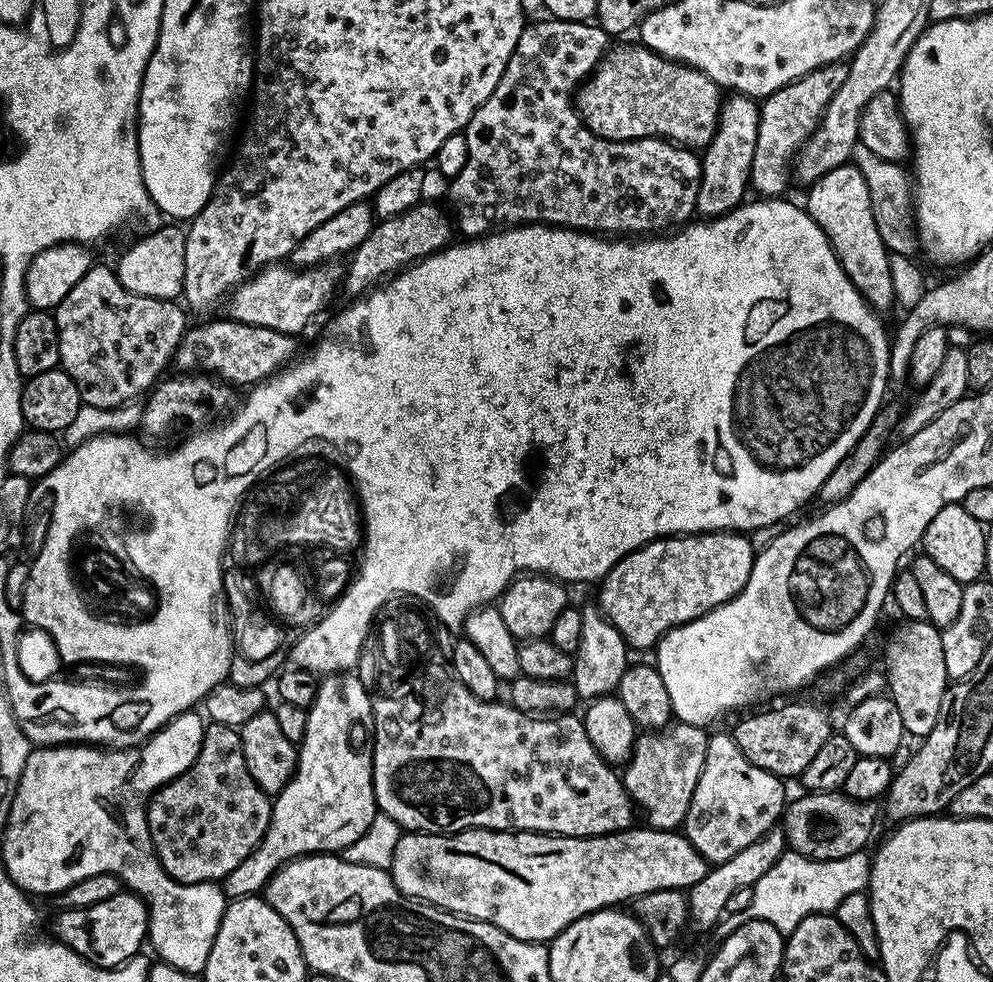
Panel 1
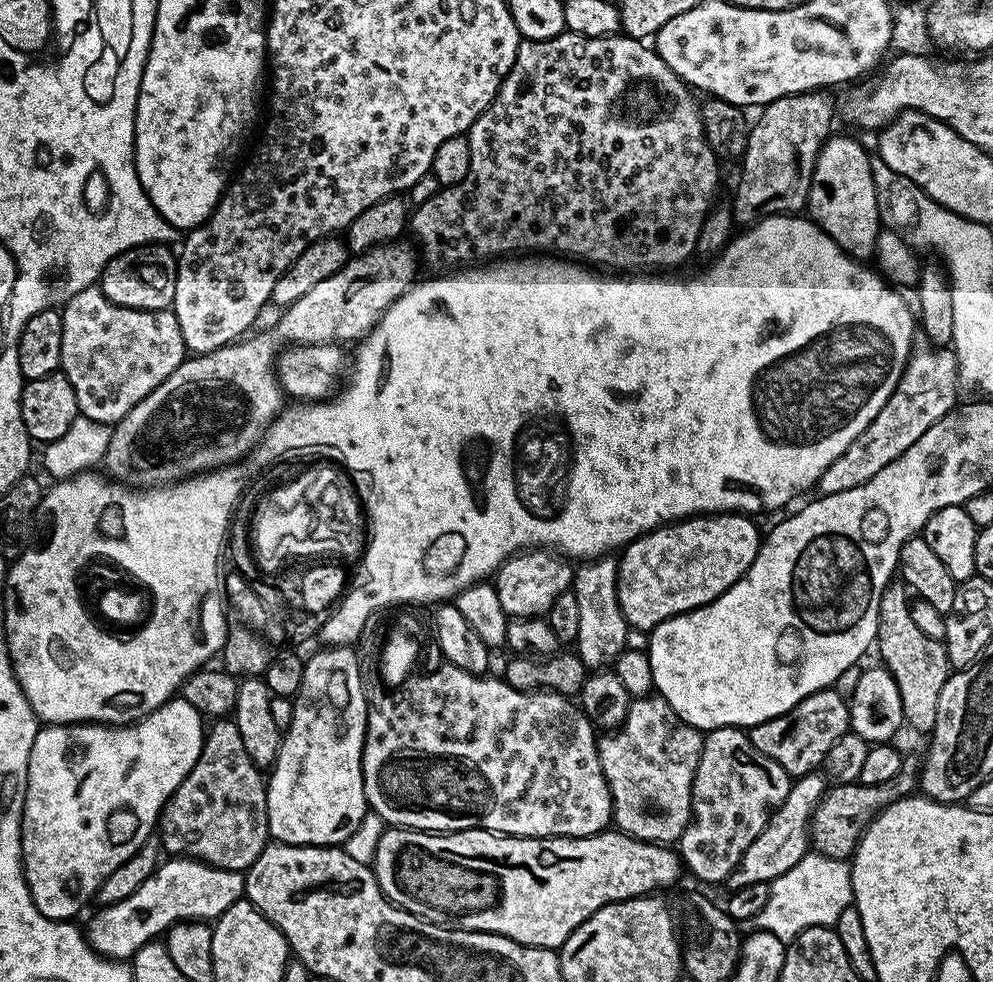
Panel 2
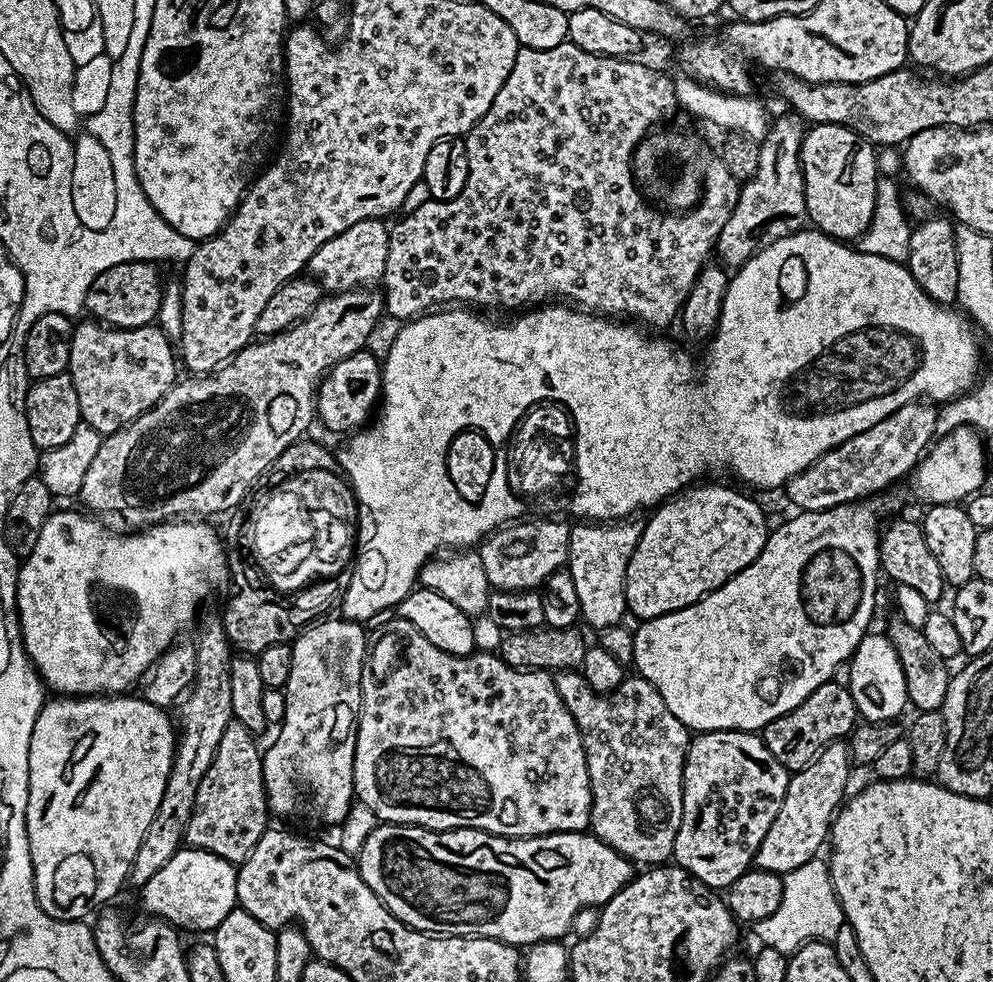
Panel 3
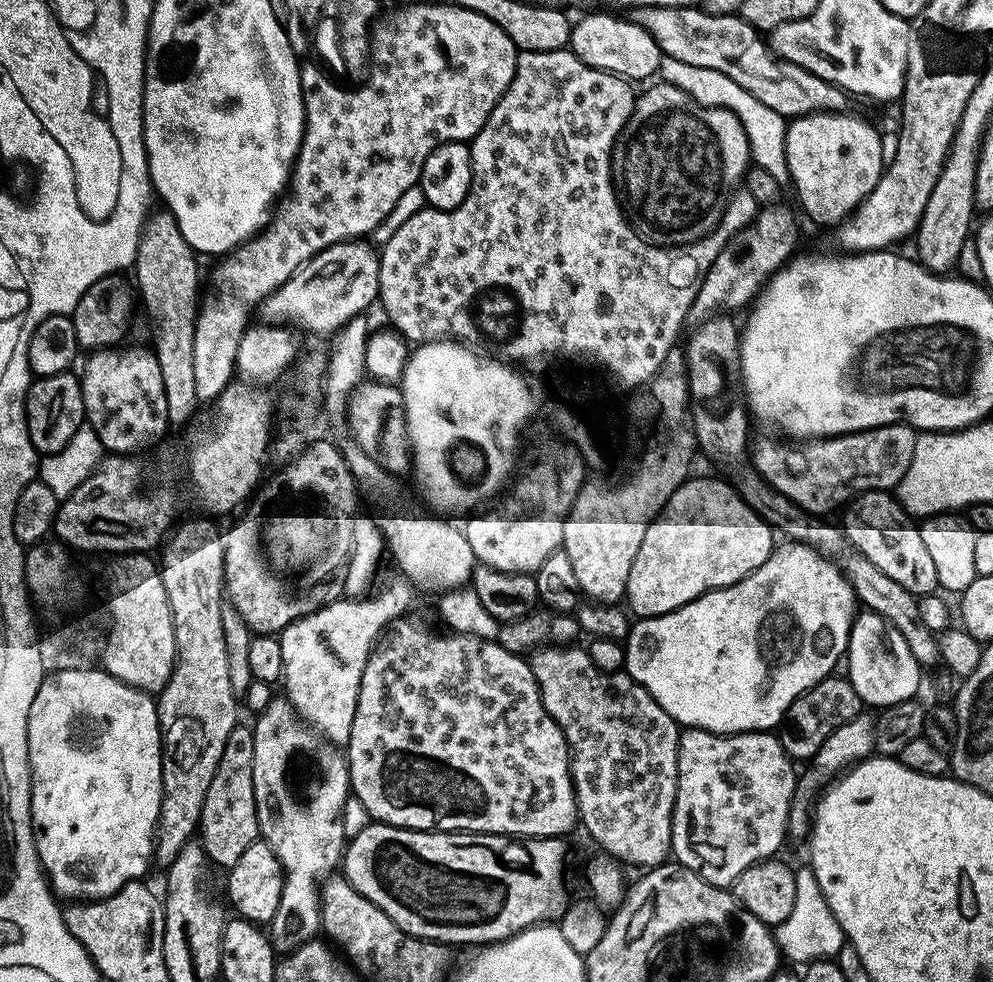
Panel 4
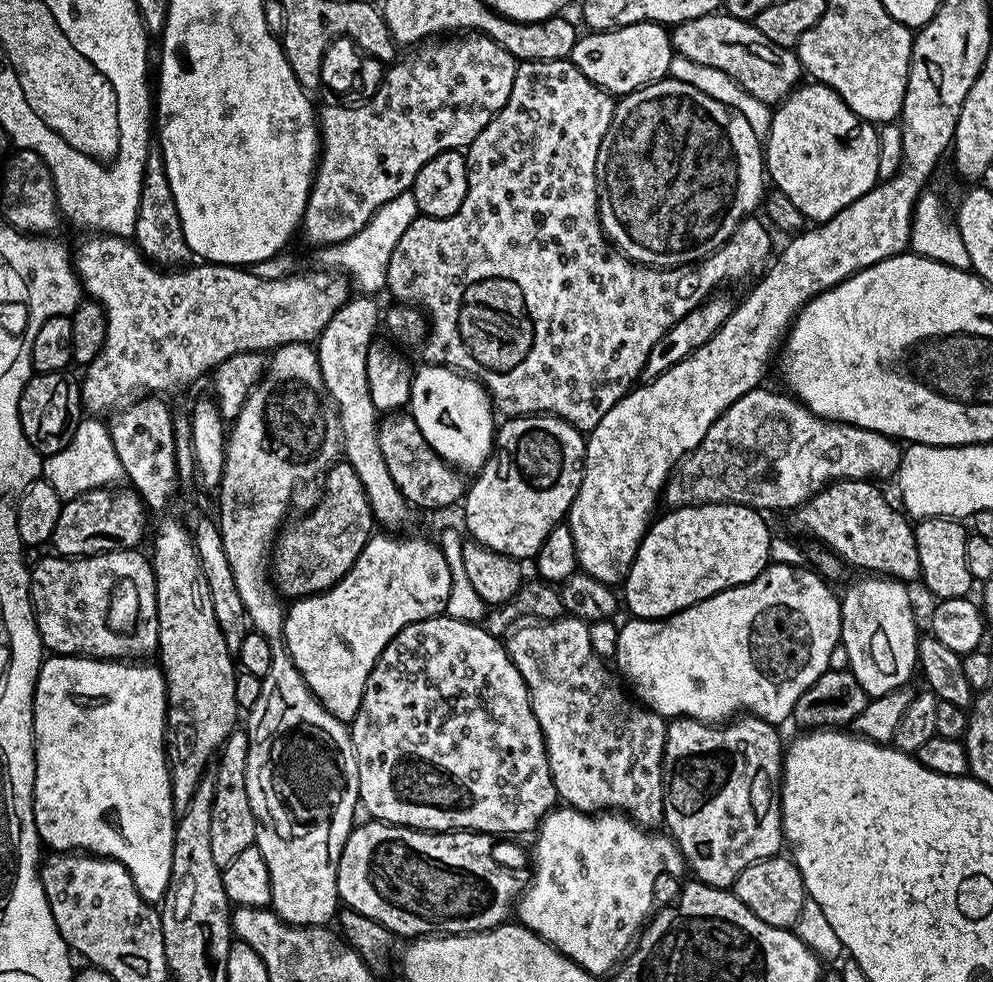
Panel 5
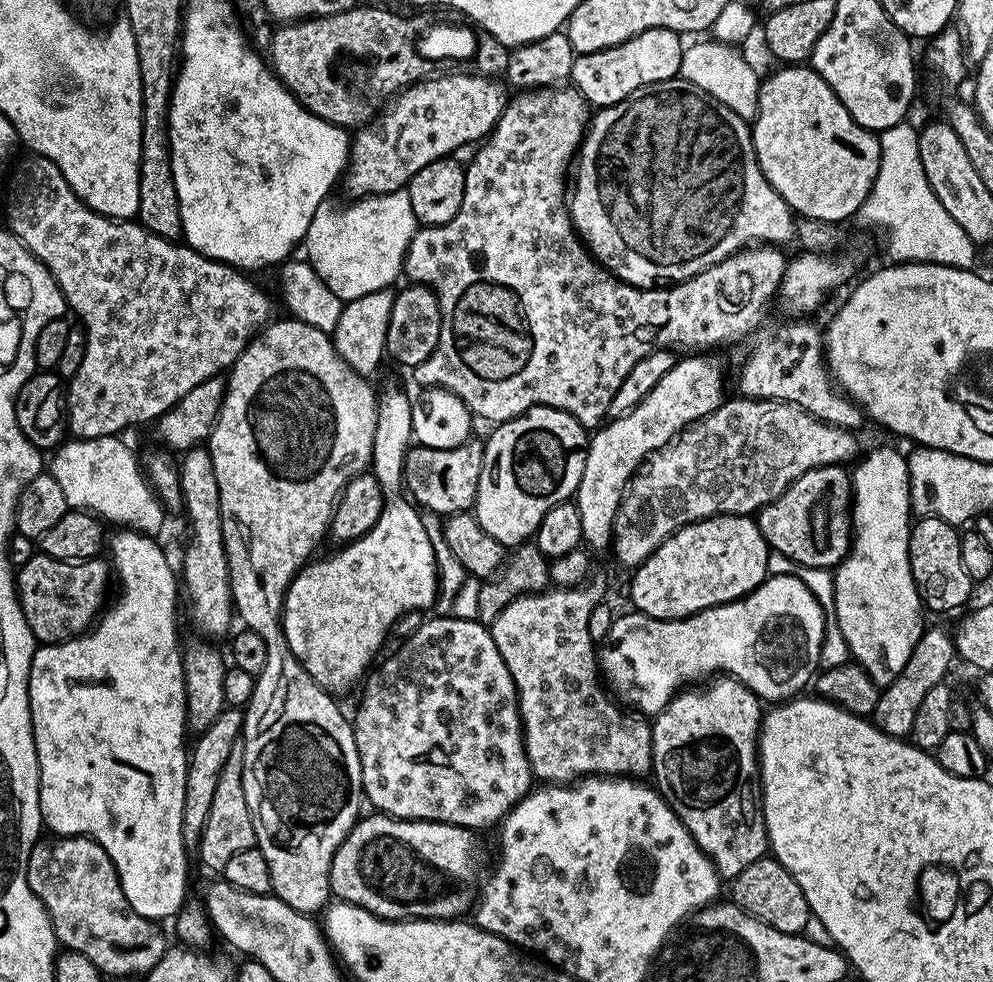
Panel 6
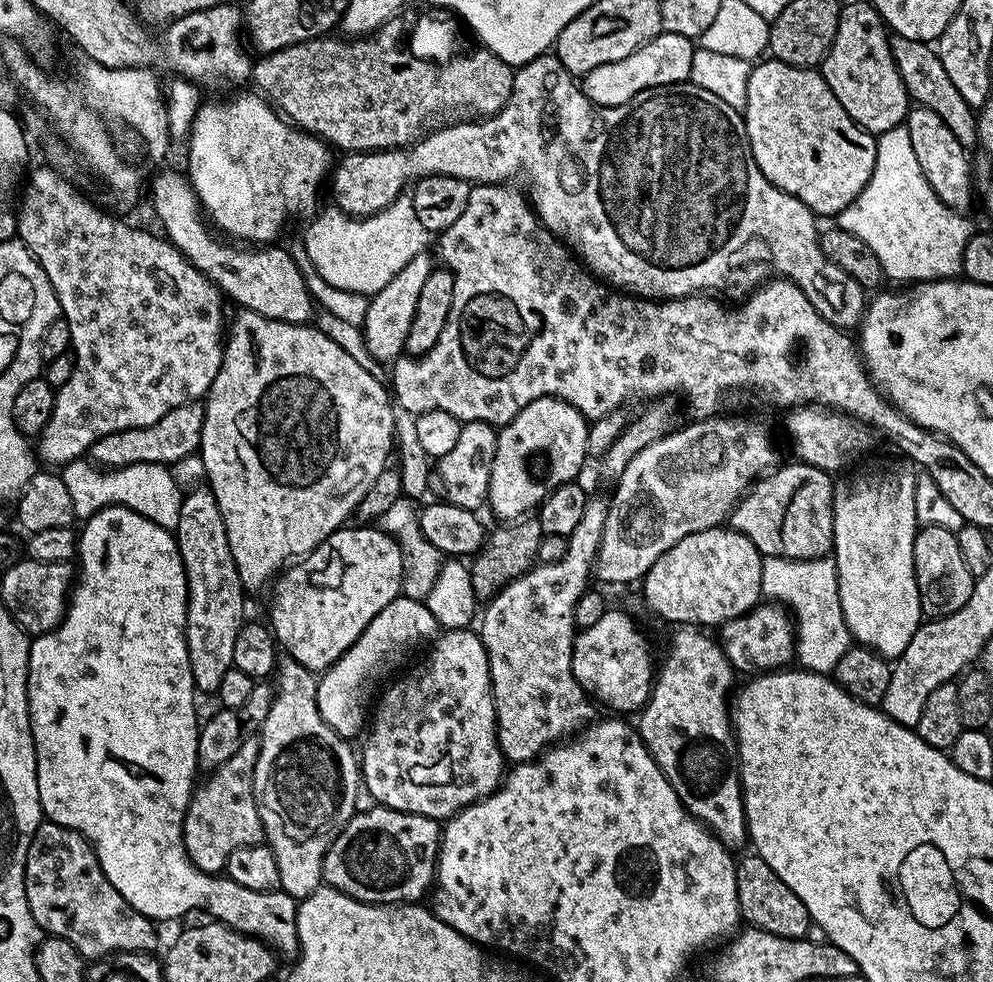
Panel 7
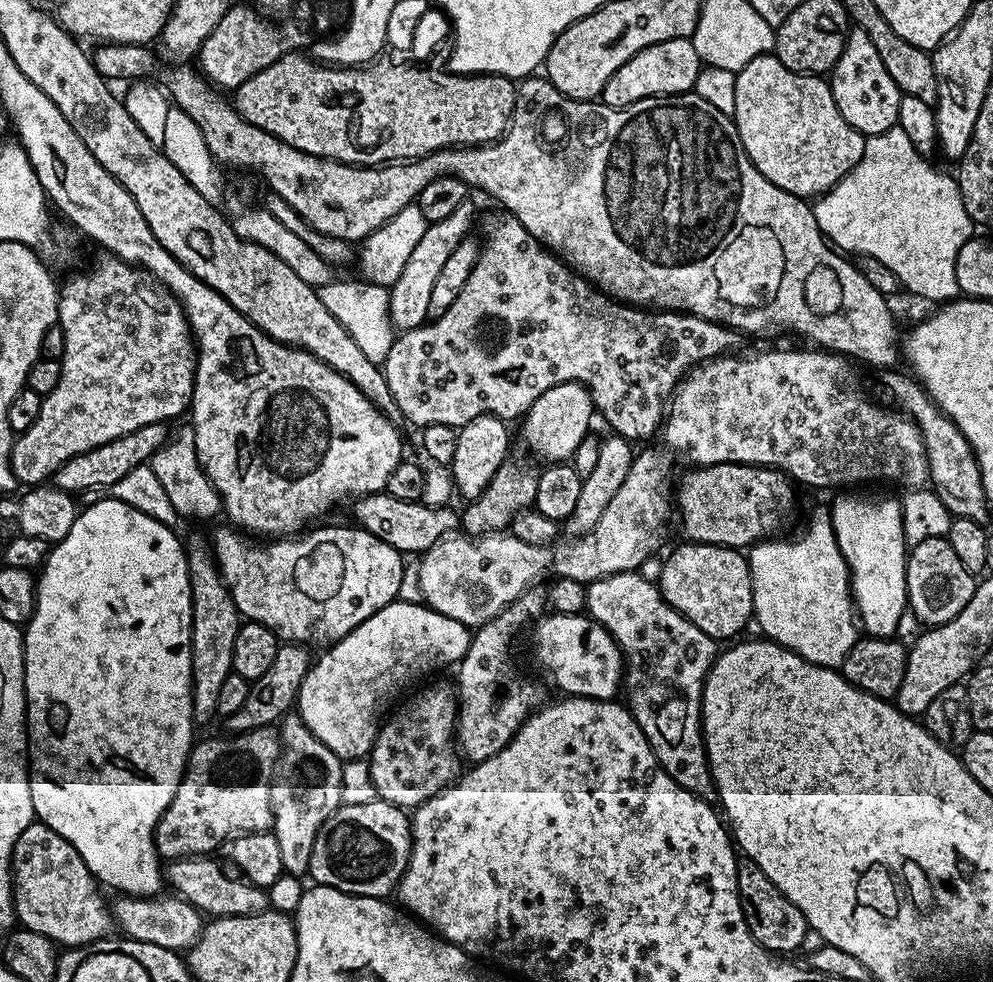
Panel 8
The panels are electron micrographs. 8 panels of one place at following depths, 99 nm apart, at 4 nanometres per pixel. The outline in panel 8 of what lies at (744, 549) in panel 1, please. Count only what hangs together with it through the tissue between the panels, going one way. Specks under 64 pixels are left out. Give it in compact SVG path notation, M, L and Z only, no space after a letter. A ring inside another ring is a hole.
M684 542L681 543L681 548L676 548L672 553L668 556L668 561L665 562L664 565L660 568L660 580L658 579L658 587L660 589L660 593L664 595L665 602L668 603L670 607L674 610L678 610L689 620L690 622L694 622L694 626L698 626L698 630L702 630L707 634L707 636L711 636L713 640L717 642L723 642L723 640L731 641L733 638L731 636L736 636L740 631L743 630L744 627L747 626L748 620L753 619L752 614L752 575L750 574L750 570L748 569L748 558L747 555L743 551L737 550L735 548L727 548L726 546L714 546L713 544L697 544L695 542Z

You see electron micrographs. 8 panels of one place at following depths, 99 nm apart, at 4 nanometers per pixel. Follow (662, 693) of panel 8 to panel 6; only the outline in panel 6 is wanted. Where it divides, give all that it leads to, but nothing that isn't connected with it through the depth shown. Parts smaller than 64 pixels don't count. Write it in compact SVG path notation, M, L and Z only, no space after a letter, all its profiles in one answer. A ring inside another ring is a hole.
M720 674L715 677L716 680L709 686L705 692L688 692L692 690L681 690L673 696L672 701L668 703L660 712L655 713L651 721L652 726L652 772L656 780L654 784L657 789L662 790L662 795L667 800L668 805L678 814L678 818L690 830L694 842L698 842L700 849L710 858L710 862L716 867L721 877L731 878L737 876L750 862L761 860L769 851L768 831L764 821L764 805L762 803L762 785L760 783L760 762L758 759L758 741L760 739L760 722L762 719L762 701L760 697L755 696L741 680L736 680L733 676Z

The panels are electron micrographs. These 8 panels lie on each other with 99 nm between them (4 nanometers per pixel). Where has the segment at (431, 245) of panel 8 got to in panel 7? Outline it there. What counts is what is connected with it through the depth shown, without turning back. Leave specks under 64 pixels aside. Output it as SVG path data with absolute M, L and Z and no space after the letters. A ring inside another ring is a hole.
M423 251L410 258L410 262L406 262L406 266L402 266L402 270L398 270L398 274L394 274L394 278L390 278L390 282L386 282L386 286L382 286L382 290L375 292L368 301L362 331L366 350L377 362L383 362L387 356L399 357L404 352L404 342L414 321L418 296L434 269L434 260L432 263L428 255L427 251Z

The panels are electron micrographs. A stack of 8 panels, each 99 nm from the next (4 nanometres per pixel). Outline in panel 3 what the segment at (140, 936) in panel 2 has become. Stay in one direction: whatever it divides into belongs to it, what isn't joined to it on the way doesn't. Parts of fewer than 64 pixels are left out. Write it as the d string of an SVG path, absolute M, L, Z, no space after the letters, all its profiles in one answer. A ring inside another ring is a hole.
M182 846L139 889L140 904L148 911L149 917L163 920L165 924L171 924L177 930L184 928L197 928L200 932L211 933L230 914L236 903L236 873L237 865L220 856L210 854L201 848Z

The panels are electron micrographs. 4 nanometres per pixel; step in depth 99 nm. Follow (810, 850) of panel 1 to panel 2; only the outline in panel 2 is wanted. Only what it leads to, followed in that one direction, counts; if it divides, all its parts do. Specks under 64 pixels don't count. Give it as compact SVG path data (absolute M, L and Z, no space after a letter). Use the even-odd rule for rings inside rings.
M918 751L912 752L901 759L898 774L890 778L890 782L878 782L878 786L866 786L862 783L835 784L825 791L823 798L812 815L808 824L810 844L822 856L835 860L848 860L856 851L862 834L868 828L868 823L882 810L886 810L894 802L906 800L920 786L920 769L924 766L924 757Z

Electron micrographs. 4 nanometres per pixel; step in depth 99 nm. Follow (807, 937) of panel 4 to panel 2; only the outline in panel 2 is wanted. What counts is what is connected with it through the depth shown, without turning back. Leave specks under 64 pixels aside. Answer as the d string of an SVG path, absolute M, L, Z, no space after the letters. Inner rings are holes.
M815 850L809 851L802 862L798 862L798 866L774 878L768 889L770 898L756 916L754 928L757 932L774 934L785 942L792 941L810 926L833 927L838 922L838 914L853 907L852 869L849 861L822 856Z

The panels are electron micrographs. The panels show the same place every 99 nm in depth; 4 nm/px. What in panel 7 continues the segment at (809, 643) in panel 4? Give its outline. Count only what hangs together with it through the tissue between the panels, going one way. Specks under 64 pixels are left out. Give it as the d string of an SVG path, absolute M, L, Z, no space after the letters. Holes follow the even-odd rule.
M761 602L744 616L729 620L719 629L719 643L737 673L759 674L789 667L796 656L794 621L779 603ZM606 610L602 618L594 622L594 626L583 629L577 635L572 651L572 665L580 685L597 701L600 699L606 707L613 708L616 711L613 713L639 713L652 695L654 667L648 640L624 612Z

